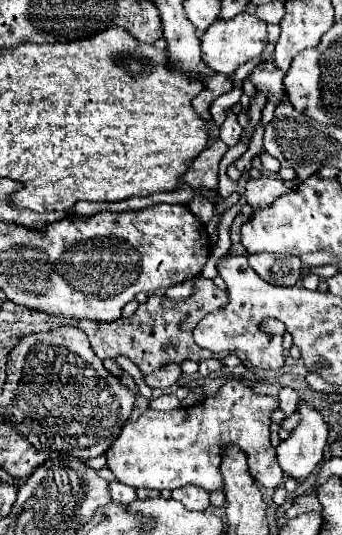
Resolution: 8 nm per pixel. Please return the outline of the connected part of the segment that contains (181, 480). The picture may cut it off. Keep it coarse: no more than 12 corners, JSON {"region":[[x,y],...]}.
{"region":[[227,381],[217,397],[147,409],[105,451],[131,487],[223,489],[221,447],[283,483],[277,397]]}

